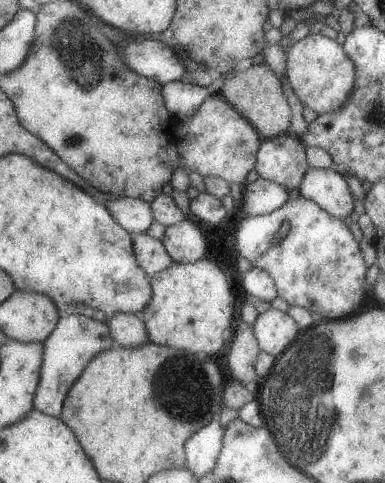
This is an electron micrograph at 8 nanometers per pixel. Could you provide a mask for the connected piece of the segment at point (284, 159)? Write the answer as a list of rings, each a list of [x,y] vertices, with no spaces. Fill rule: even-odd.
[[[291,132],[260,141],[253,168],[259,179],[277,183],[288,192],[301,185],[308,168],[305,146]]]

